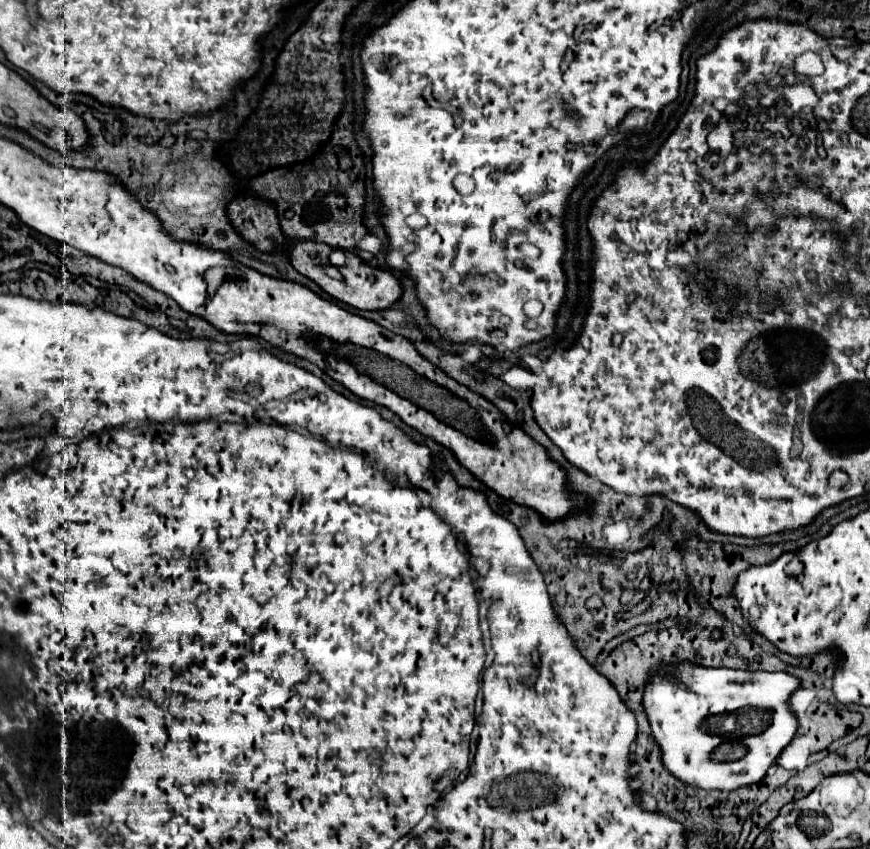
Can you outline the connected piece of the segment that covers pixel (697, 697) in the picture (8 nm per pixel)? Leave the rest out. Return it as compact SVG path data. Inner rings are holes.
M681 662L681 664L675 668L675 682L679 682L681 688L659 688L659 696L655 696L655 712L647 712L647 716L649 716L649 722L651 722L653 736L655 736L657 744L661 746L665 768L667 768L673 776L677 776L681 782L685 782L685 784L697 786L697 788L703 788L703 790L715 790L715 788L717 788L717 790L737 790L737 788L741 788L741 786L755 784L755 782L759 782L759 780L765 778L767 770L777 762L781 750L783 750L783 748L795 738L795 734L797 734L799 722L797 722L797 716L793 714L793 710L789 708L789 698L791 698L791 694L801 686L801 680L795 678L795 676L791 676L791 674L787 674L787 672L749 672L749 670L745 672L745 670L731 670L731 668L703 668L703 666L695 666L695 664L691 664L691 662ZM719 714L721 714L721 716L729 716L729 726L723 728L723 722L721 722L721 726L707 726L709 720L711 720L713 716L719 716ZM733 738L741 738L741 742L747 746L749 752L747 752L741 760L737 760L737 762L717 762L717 760L713 760L713 758L711 758L713 750L715 750L721 742L727 742L727 740L733 740Z

